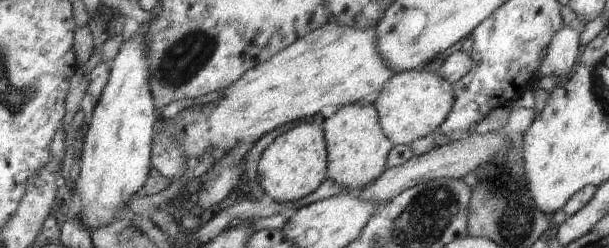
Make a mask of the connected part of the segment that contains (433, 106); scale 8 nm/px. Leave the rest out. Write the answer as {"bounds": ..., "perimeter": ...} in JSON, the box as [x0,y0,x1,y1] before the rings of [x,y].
{"bounds":[373,71,455,145],"perimeter":[[[405,71],[393,74],[388,83],[379,91],[373,106],[378,114],[383,134],[394,145],[409,145],[417,138],[429,136],[451,112],[455,97],[453,87],[436,72]]]}

